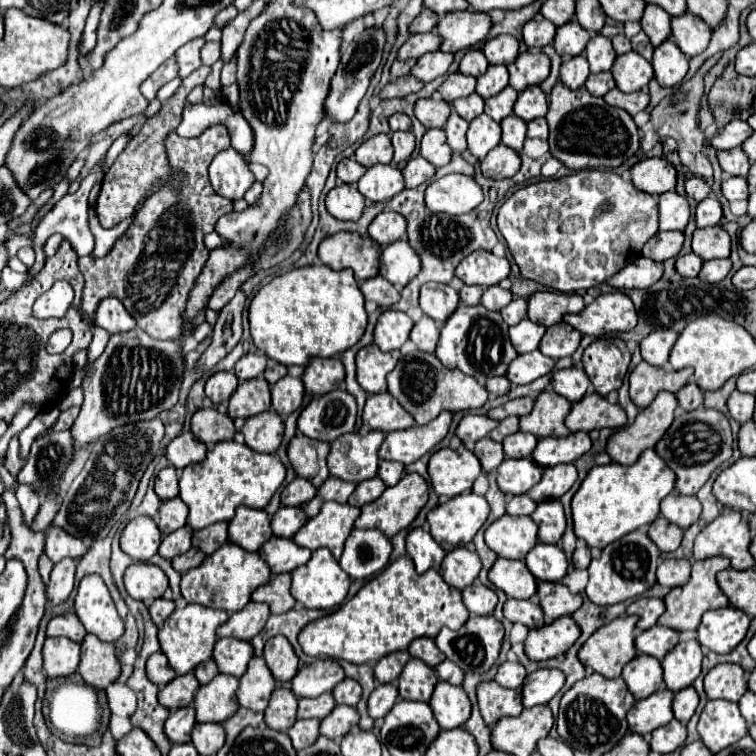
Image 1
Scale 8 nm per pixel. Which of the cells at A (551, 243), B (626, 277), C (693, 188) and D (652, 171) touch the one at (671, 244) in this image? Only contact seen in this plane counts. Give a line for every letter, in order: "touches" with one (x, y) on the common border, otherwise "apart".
A: touches (647, 241)
B: touches (652, 259)
C: apart
D: apart

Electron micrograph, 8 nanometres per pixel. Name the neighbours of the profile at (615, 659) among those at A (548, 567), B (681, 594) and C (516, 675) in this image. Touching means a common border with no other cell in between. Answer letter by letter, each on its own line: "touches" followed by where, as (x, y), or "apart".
A: apart
B: apart
C: apart

